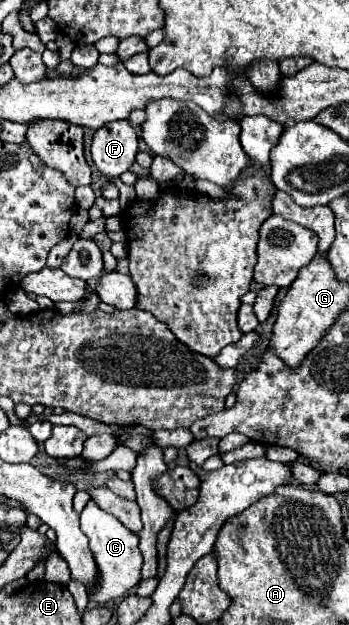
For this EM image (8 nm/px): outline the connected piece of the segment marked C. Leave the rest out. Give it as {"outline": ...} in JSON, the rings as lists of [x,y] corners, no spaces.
{"outline":[[[91,499],[87,501],[87,505],[81,513],[81,531],[89,537],[89,549],[93,551],[99,573],[101,573],[101,585],[91,595],[91,601],[107,603],[107,601],[123,597],[141,579],[143,557],[137,547],[139,537],[135,533],[131,533],[117,517],[111,517],[111,513],[99,509],[99,505],[95,505],[95,501],[91,501]]]}

